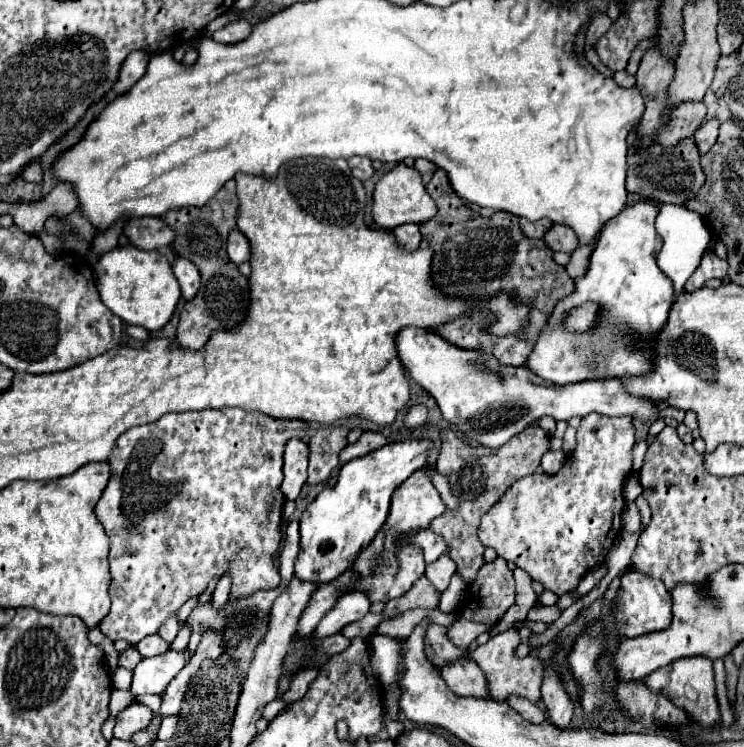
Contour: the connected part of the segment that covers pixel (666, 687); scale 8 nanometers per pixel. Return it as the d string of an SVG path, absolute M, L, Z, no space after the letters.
M693 656L693 658L681 658L665 668L655 670L645 678L645 686L649 686L653 692L663 694L669 698L677 708L683 708L687 716L705 728L713 728L721 724L721 714L719 714L719 704L715 696L715 678L713 678L713 662L703 656Z

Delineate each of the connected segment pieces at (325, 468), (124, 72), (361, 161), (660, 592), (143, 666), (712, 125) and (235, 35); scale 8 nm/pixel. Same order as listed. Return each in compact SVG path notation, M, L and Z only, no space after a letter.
M327 426L315 430L309 440L309 478L307 484L325 484L331 478L331 472L339 466L339 452L347 444L345 426Z
M131 52L121 68L119 80L115 84L115 92L125 94L129 92L129 88L133 88L133 84L137 80L143 78L143 74L147 72L147 64L149 64L149 54L147 52Z
M349 158L347 162L349 162L349 168L351 168L355 178L367 180L367 178L373 176L373 166L371 166L371 162L367 158Z
M625 570L621 574L621 588L617 592L615 598L615 606L617 606L617 620L613 620L617 634L627 636L627 638L635 638L635 636L643 636L649 632L657 632L657 630L665 630L671 624L671 594L665 588L665 584L657 578L645 576L637 570Z
M169 650L161 656L153 656L153 658L143 658L135 672L133 672L133 684L131 684L131 694L139 696L139 694L163 694L165 688L169 686L169 682L177 676L177 672L181 668L187 666L187 662L191 660L189 650Z
M711 118L711 120L707 120L707 122L703 122L699 126L699 130L695 132L693 138L695 138L697 148L699 148L701 154L705 154L705 152L711 150L711 146L717 140L717 134L719 134L719 120L715 120L715 118Z
M239 20L239 22L233 22L233 24L225 26L223 30L215 32L213 40L223 42L223 44L235 44L235 42L245 40L251 34L251 30L253 30L253 26L247 20Z

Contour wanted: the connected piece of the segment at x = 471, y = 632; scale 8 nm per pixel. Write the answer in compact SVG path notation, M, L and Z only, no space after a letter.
M455 620L449 626L449 640L459 646L459 648L467 648L479 634L489 632L495 624L477 624L473 620Z

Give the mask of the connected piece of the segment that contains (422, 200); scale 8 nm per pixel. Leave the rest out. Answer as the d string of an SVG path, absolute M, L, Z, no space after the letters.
M401 162L377 180L375 192L373 192L371 216L381 228L393 230L405 222L423 224L427 220L431 220L435 214L437 214L437 206L435 206L433 198L425 192L425 186L421 182L421 174L413 166L407 166L405 162Z

